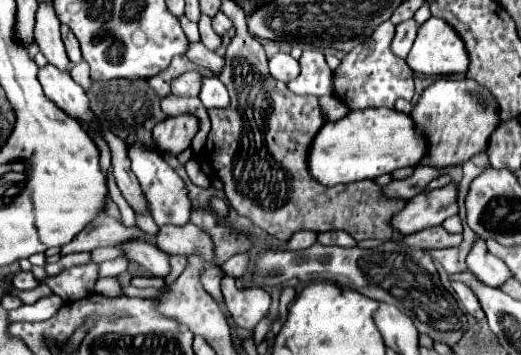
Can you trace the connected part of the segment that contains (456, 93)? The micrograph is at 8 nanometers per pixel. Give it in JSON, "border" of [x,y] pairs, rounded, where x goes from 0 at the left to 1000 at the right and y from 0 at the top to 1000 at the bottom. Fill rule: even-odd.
{"border":[[[843,220],[820,242],[789,315],[800,361],[808,361],[823,400],[823,428],[808,451],[816,468],[885,468],[904,439],[935,417],[946,366],[962,349],[954,321],[954,287],[946,287],[923,248],[923,237],[893,220],[866,225]]]}

